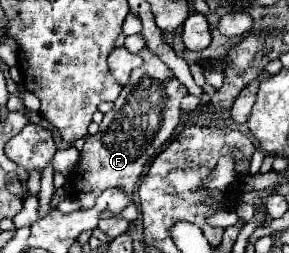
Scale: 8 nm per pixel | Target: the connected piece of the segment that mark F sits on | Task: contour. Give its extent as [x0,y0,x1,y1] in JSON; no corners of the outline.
[75,48,187,208]

